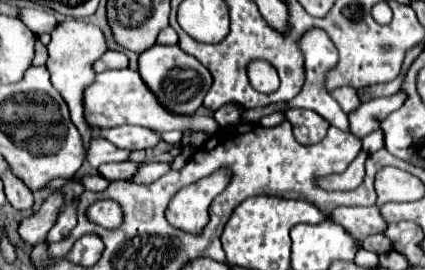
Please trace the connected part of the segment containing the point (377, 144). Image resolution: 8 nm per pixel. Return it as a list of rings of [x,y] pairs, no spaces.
[[[378,129],[372,135],[368,135],[368,137],[362,139],[362,149],[366,153],[376,153],[382,147],[384,147],[384,133],[382,133],[382,129]]]

